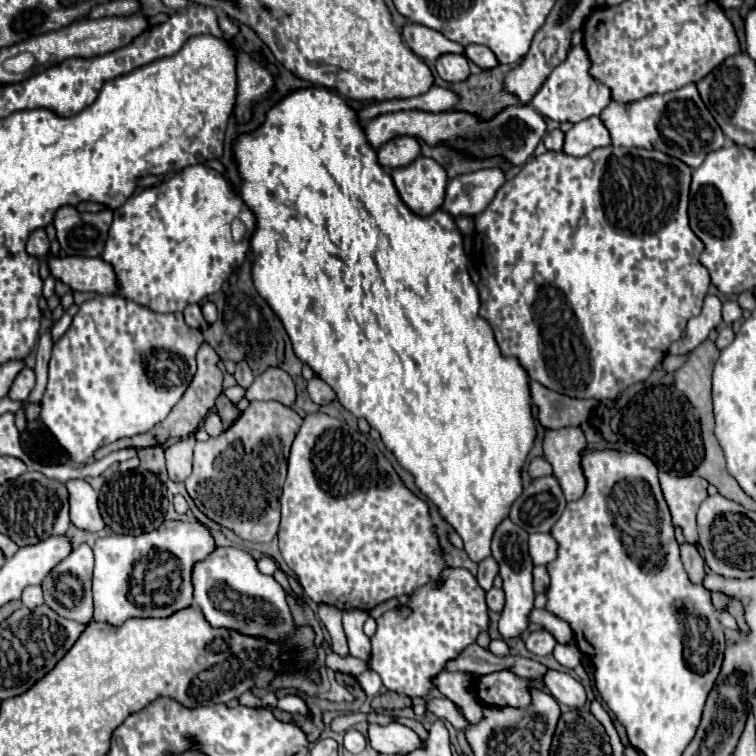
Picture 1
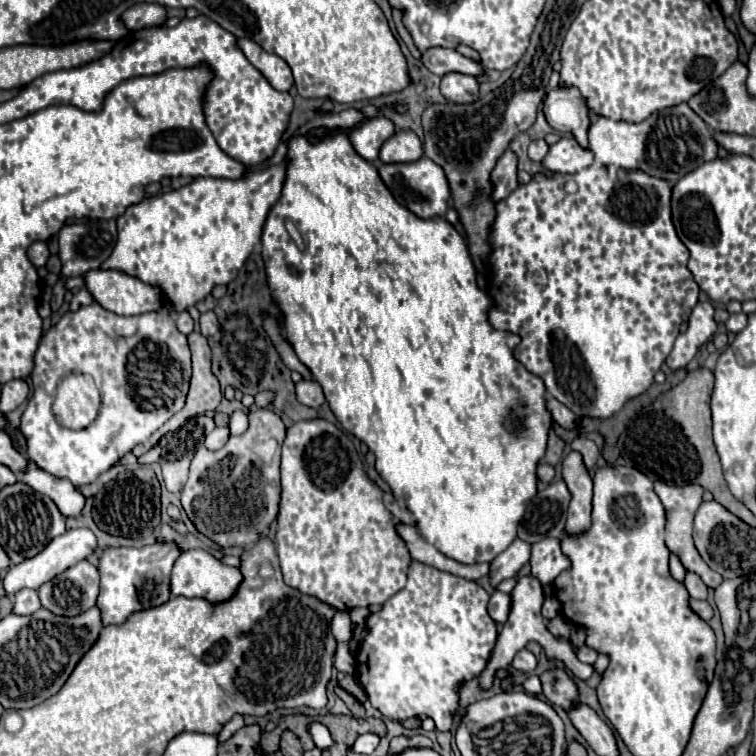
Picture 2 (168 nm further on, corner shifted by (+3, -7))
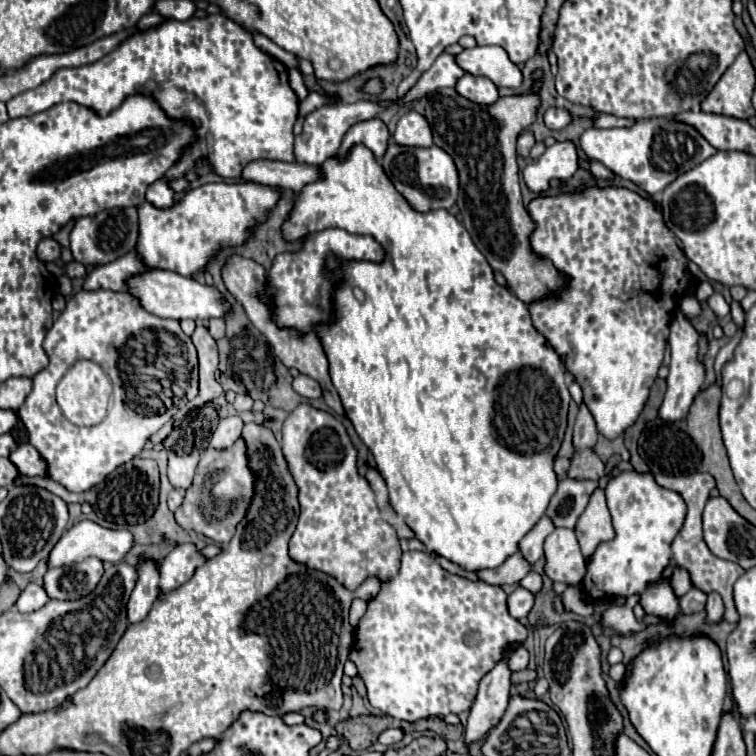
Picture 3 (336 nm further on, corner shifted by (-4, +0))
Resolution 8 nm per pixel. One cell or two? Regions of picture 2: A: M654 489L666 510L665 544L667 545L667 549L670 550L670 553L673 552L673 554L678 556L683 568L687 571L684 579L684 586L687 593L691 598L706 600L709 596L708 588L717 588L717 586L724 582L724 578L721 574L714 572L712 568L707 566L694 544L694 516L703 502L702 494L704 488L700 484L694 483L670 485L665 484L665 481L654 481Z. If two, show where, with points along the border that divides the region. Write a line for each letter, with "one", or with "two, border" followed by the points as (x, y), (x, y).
A: two, border (687, 573), (689, 571), (694, 572), (707, 588)

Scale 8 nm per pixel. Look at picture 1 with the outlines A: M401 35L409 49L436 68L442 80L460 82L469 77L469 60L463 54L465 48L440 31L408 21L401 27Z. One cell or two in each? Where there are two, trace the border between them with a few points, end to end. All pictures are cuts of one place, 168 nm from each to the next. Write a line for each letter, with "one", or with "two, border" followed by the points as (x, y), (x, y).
A: two, border (462, 54), (443, 52), (431, 63)

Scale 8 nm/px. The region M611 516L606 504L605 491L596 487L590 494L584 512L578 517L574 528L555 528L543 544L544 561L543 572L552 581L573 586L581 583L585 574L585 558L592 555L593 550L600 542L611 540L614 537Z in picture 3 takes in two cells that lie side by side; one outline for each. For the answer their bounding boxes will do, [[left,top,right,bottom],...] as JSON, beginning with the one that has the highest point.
[[573,486,614,558],[543,528,585,586]]

